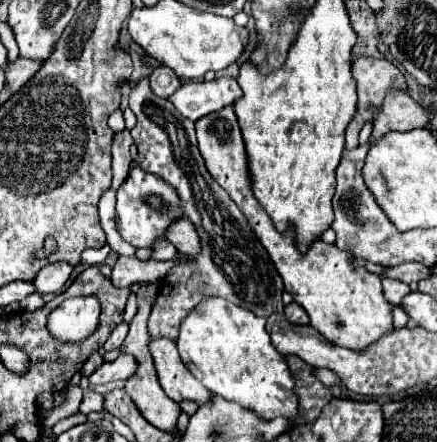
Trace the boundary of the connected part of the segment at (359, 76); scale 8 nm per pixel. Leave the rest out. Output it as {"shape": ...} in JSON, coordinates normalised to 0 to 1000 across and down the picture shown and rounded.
{"shape":[[[822,131],[808,140],[808,176],[817,190],[817,249],[808,271],[794,285],[789,303],[789,335],[817,335],[822,330],[822,294],[835,271],[854,271],[858,253],[867,249],[867,235],[876,231],[876,217],[886,217],[886,204],[922,199],[931,204],[927,172],[899,145],[881,131]]]}

